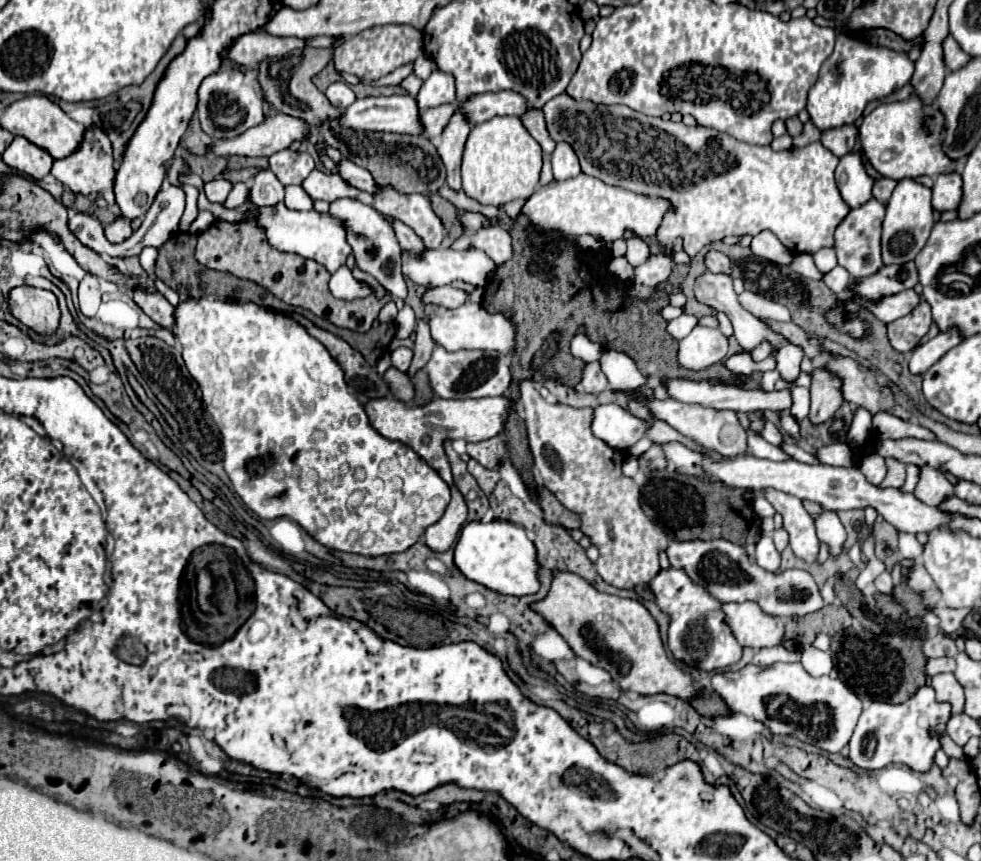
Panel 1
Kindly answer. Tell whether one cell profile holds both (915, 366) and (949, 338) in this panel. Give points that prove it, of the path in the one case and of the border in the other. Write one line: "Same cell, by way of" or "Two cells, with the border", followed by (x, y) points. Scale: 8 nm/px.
Same cell, by way of (935, 352)

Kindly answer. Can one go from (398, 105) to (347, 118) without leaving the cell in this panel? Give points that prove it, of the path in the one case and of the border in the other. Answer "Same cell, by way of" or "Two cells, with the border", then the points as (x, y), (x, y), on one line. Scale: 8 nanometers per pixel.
Same cell, by way of (405, 109)

